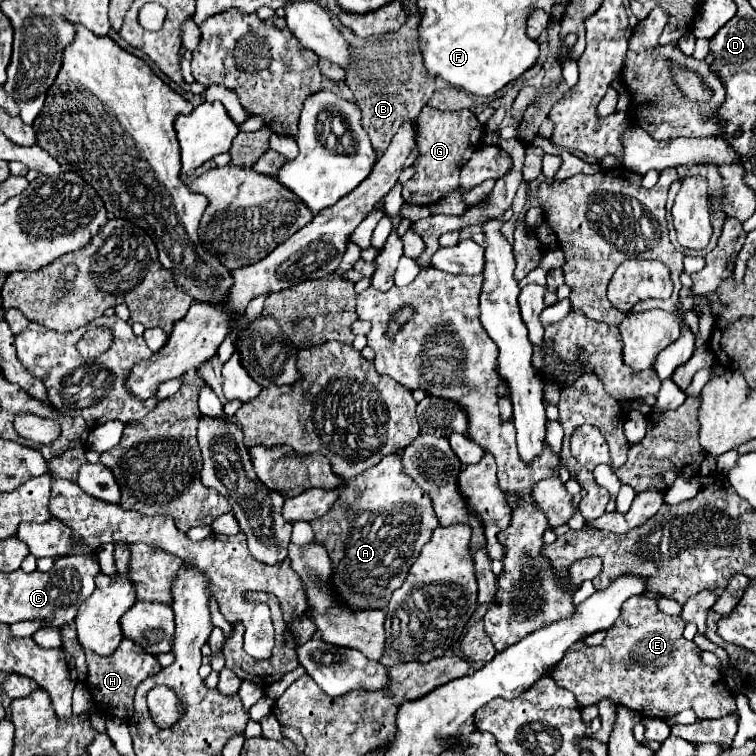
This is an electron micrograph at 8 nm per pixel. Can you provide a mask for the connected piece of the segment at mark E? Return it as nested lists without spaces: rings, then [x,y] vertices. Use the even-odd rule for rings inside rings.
[[[634,595],[622,605],[620,619],[616,619],[616,623],[608,629],[604,643],[596,647],[588,647],[582,641],[574,643],[572,651],[566,651],[564,659],[558,663],[552,677],[558,687],[572,691],[580,705],[592,705],[598,703],[602,697],[608,697],[616,705],[626,705],[638,711],[642,717],[658,717],[658,719],[674,717],[688,707],[696,711],[698,719],[716,719],[728,713],[736,713],[734,695],[724,687],[720,671],[704,665],[698,659],[700,649],[696,647],[694,641],[686,641],[682,637],[682,631],[684,631],[682,617],[664,615],[656,609],[654,599]]]

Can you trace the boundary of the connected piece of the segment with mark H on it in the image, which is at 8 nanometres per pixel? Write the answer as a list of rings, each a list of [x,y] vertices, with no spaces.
[[[124,639],[118,645],[118,649],[110,655],[110,659],[108,657],[100,657],[100,655],[88,651],[86,653],[86,663],[88,663],[86,687],[88,687],[90,695],[92,695],[92,701],[96,703],[98,711],[102,711],[108,717],[118,717],[118,719],[128,719],[132,715],[132,701],[134,701],[136,687],[146,677],[156,675],[160,671],[160,665],[158,665],[156,657],[150,655],[150,653],[146,653],[142,647],[138,647],[130,639]]]

